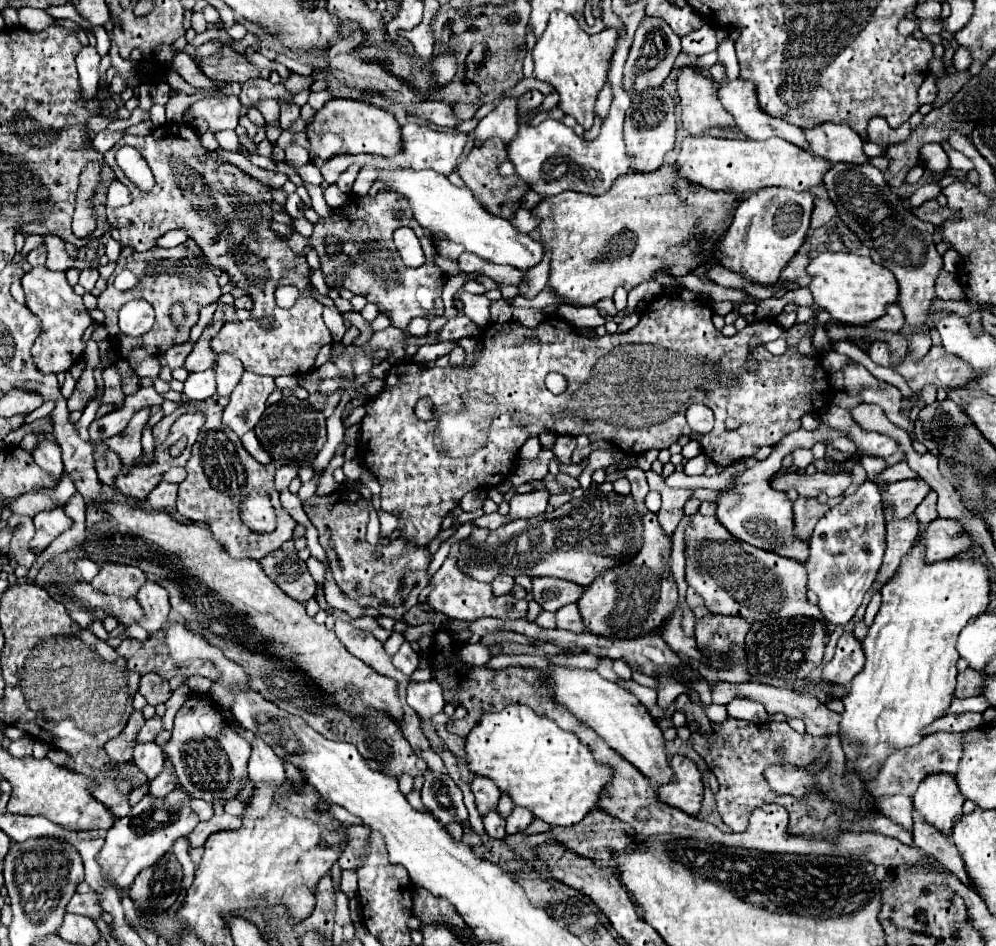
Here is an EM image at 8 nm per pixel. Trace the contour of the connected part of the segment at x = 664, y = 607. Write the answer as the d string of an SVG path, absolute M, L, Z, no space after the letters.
M626 468L624 472L632 484L632 496L636 500L636 506L644 512L644 544L632 562L608 570L602 578L588 586L578 600L578 610L592 634L638 638L646 632L656 630L668 618L668 614L678 604L678 586L674 586L674 578L670 578L672 538L662 532L656 514L644 508L644 498L648 494L646 474L640 468Z

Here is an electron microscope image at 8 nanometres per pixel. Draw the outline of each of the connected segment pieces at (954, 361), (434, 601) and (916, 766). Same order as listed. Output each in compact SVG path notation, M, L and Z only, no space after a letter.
M941 345L932 346L930 352L920 362L910 360L907 351L906 360L894 366L892 370L904 376L914 394L920 394L928 384L934 386L936 390L940 388L956 390L956 388L966 388L970 382L976 380L974 370L970 370L970 366L962 362L962 358L946 354Z
M452 544L450 556L446 558L446 562L442 564L442 568L434 574L432 578L432 594L428 596L428 602L442 614L446 614L448 618L460 618L466 622L478 620L478 618L498 618L498 620L518 620L518 618L526 618L526 610L528 610L528 602L526 600L516 600L510 594L504 596L494 596L490 584L482 584L478 580L468 578L466 574L462 574L456 566L456 556L458 556L458 544Z
M936 732L926 736L920 746L908 746L906 750L894 750L894 754L890 754L890 760L886 760L884 768L878 772L876 782L872 782L868 786L870 794L874 798L880 798L887 794L903 794L913 797L918 784L934 772L946 772L946 774L956 774L960 756L962 756L962 746L960 746L960 738L962 734L948 734L948 732Z

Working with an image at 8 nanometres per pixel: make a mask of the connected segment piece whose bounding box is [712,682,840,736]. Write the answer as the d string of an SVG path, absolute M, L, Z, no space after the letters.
M718 682L716 686L712 686L714 704L724 704L726 706L736 696L740 696L740 698L752 698L756 702L762 702L764 708L768 710L768 714L782 712L782 714L792 716L792 718L802 718L804 724L806 724L806 732L810 736L830 736L830 734L836 734L838 736L838 718L840 718L840 714L828 710L826 706L822 706L812 696L806 696L806 694L800 694L800 692L794 692L794 690L786 690L786 688L774 688L774 686L766 686L766 684L752 684L752 682L746 682L746 684Z

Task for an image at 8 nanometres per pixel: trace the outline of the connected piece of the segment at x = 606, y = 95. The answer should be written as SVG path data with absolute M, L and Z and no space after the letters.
M606 82L606 86L602 88L602 92L600 92L600 96L598 96L598 102L596 102L596 114L600 116L602 122L606 120L606 114L608 114L608 110L610 110L612 98L614 98L612 86L610 86L610 82Z

